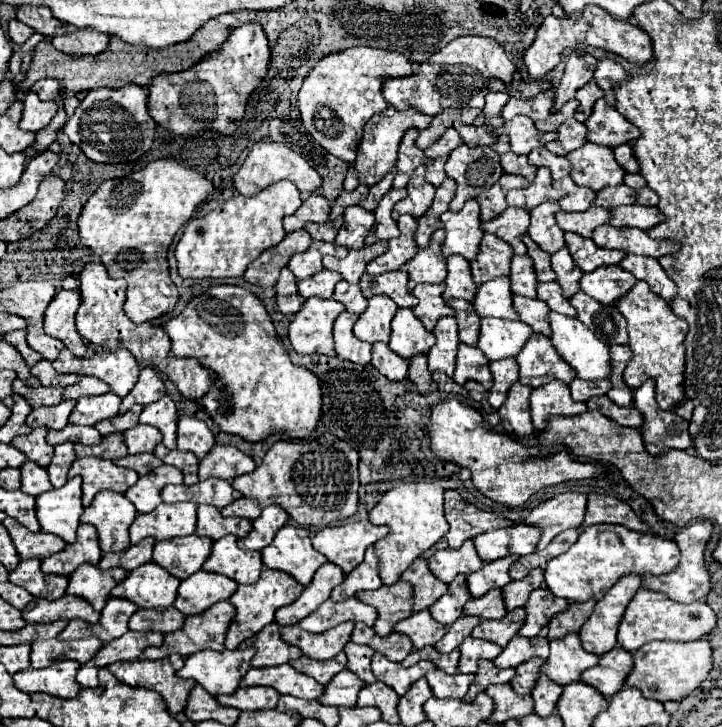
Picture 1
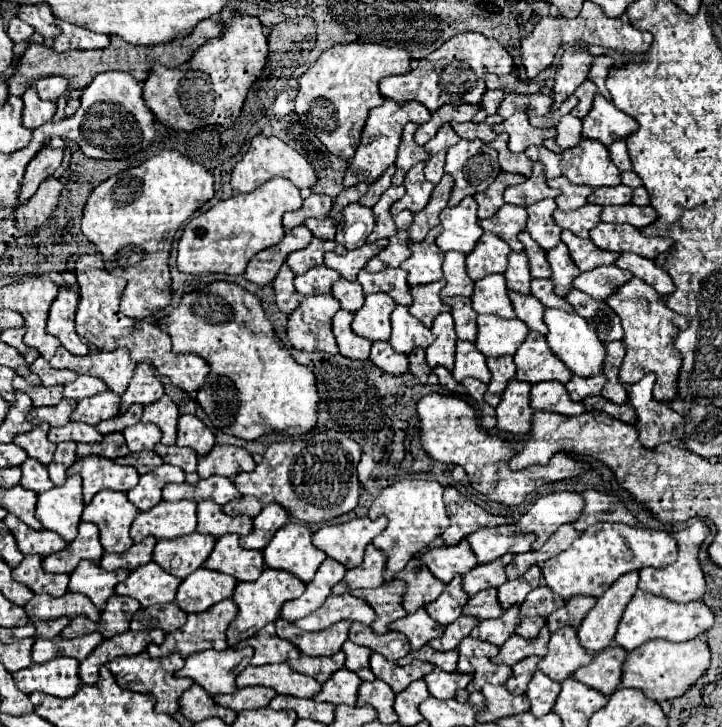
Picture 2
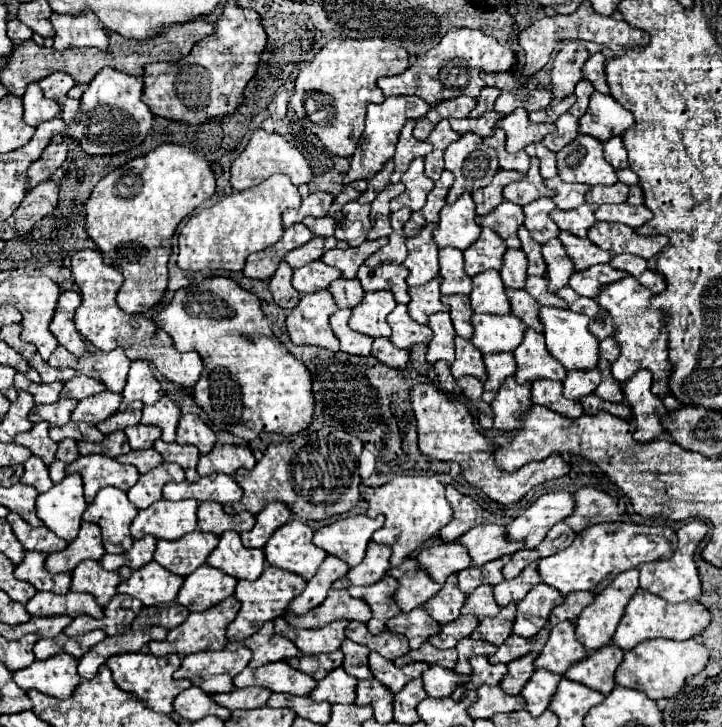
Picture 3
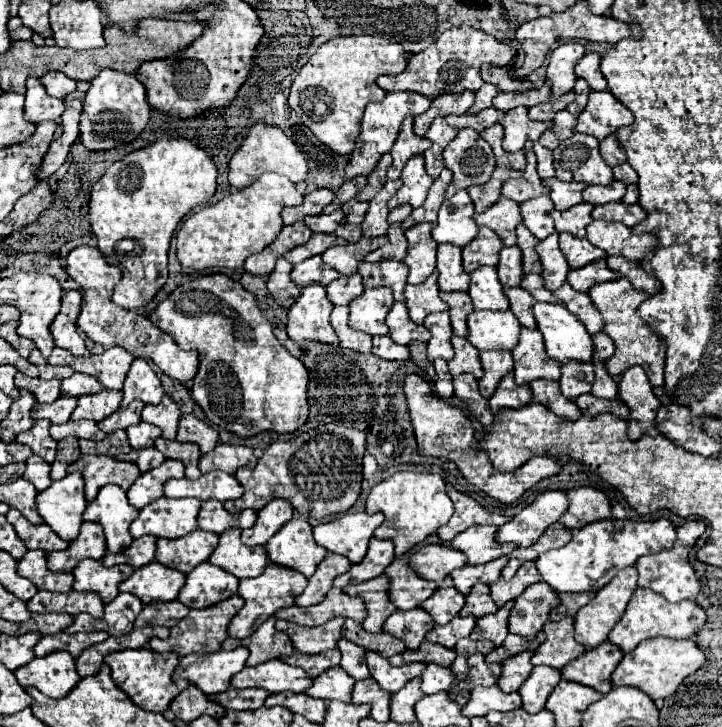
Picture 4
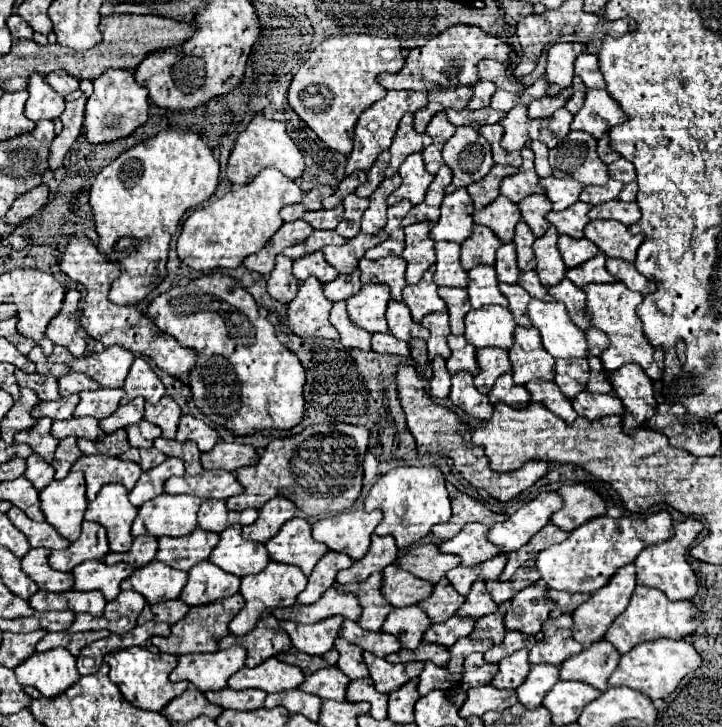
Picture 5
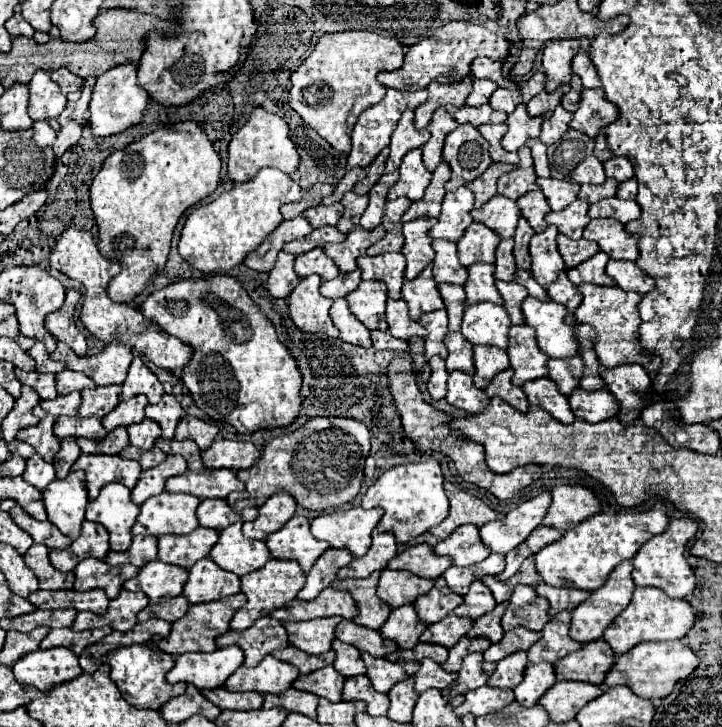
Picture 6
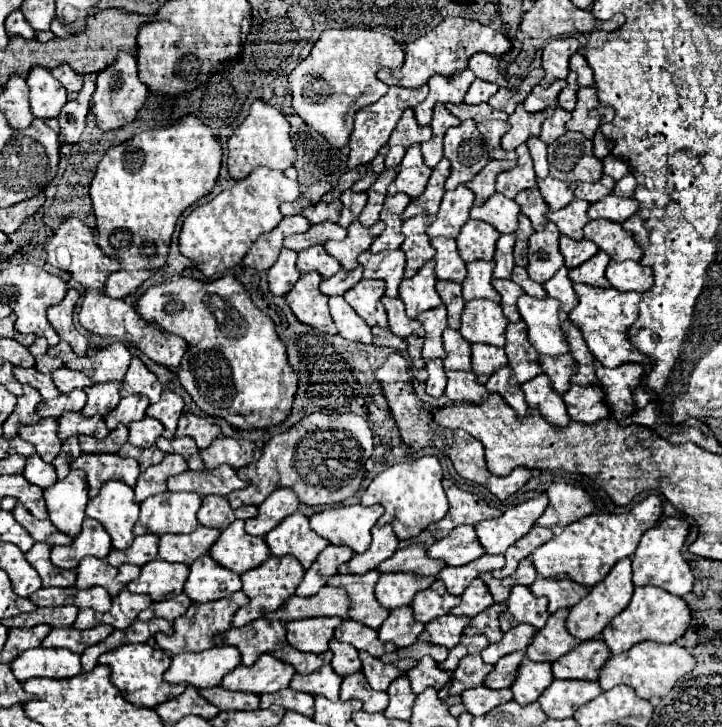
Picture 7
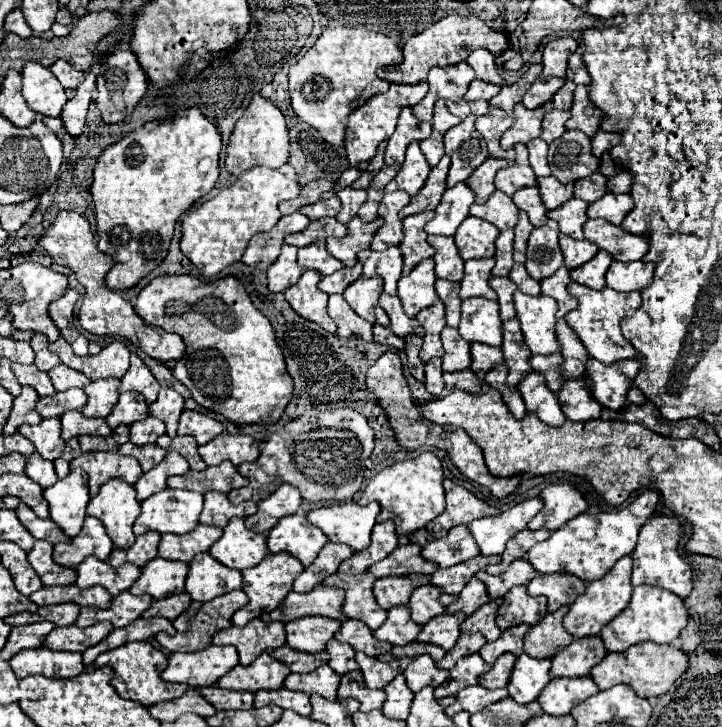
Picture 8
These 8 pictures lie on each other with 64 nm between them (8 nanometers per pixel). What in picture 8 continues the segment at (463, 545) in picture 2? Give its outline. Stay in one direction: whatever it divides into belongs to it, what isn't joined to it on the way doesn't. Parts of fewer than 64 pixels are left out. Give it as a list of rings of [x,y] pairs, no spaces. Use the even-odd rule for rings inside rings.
[[[406,544],[406,546],[398,546],[392,554],[388,554],[384,560],[376,562],[368,572],[372,572],[376,578],[382,576],[402,576],[402,574],[412,574],[412,572],[420,572],[420,574],[432,574],[436,572],[436,564],[428,562],[422,558],[422,546],[420,544]]]

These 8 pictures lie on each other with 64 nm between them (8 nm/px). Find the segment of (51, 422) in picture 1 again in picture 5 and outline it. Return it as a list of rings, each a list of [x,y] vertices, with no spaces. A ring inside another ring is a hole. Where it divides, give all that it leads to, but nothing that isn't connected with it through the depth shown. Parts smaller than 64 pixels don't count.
[[[70,394],[64,398],[58,398],[54,402],[40,402],[34,410],[32,416],[34,418],[42,418],[48,416],[52,420],[68,420],[74,414],[74,408],[78,404],[78,394]]]

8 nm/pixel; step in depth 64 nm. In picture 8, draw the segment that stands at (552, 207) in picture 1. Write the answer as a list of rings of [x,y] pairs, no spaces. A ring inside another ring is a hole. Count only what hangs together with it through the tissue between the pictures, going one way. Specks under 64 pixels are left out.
[[[520,188],[512,198],[514,198],[516,206],[530,216],[530,222],[536,228],[540,228],[540,226],[544,226],[548,222],[546,208],[544,208],[544,202],[540,200],[538,188]]]

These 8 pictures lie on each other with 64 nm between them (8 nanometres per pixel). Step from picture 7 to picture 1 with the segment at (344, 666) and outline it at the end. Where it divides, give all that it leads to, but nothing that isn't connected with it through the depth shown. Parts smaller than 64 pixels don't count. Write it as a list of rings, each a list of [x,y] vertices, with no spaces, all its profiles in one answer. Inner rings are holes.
[[[348,642],[344,648],[346,656],[348,656],[348,670],[354,672],[360,680],[364,680],[366,684],[376,682],[372,670],[370,670],[370,660],[374,656],[374,650],[368,646],[358,646],[354,642]]]

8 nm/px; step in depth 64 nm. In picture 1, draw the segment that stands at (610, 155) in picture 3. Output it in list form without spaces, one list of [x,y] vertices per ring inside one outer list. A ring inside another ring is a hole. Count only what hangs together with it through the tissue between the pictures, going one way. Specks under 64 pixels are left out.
[[[622,144],[622,146],[614,148],[614,154],[616,154],[618,164],[620,164],[626,172],[630,172],[630,174],[638,174],[638,172],[640,172],[640,166],[638,166],[638,162],[636,162],[636,158],[634,158],[634,152],[632,152],[632,146],[630,146],[630,144]]]

